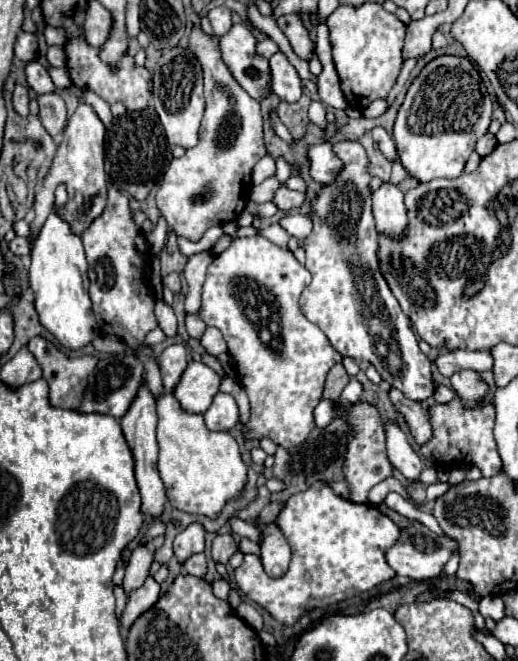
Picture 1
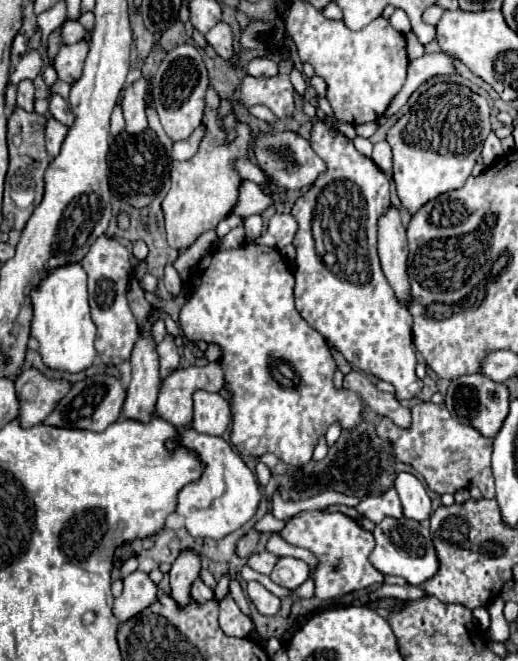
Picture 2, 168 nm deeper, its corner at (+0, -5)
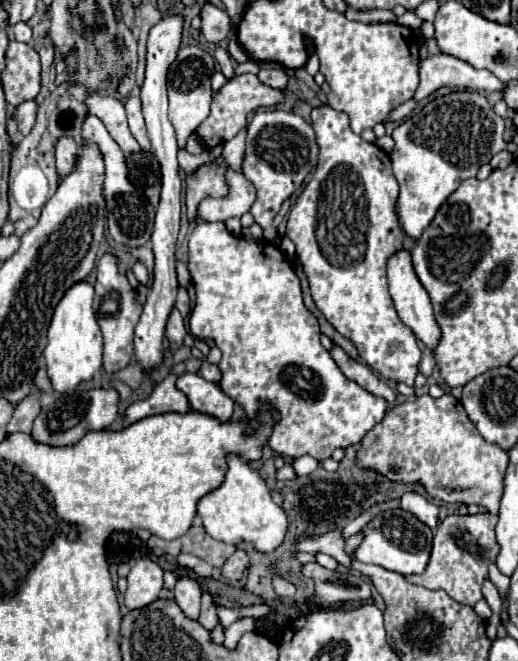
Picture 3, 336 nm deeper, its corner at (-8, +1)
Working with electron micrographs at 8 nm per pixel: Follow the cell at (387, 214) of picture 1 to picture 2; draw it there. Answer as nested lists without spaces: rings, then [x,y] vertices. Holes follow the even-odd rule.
[[[389,206],[389,210],[379,218],[379,258],[389,280],[391,288],[395,290],[401,304],[409,300],[409,280],[407,280],[407,236],[401,224],[399,210]]]

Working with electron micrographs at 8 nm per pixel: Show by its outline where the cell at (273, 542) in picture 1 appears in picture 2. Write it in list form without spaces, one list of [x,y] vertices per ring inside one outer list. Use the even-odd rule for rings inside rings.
[[[283,556],[277,560],[269,578],[275,584],[281,584],[285,588],[295,588],[295,586],[303,584],[307,580],[307,576],[309,576],[309,566],[303,560]]]

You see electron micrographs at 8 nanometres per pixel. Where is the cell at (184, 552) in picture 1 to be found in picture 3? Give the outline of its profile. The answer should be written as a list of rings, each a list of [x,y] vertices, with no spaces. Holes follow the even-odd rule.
[[[179,578],[175,586],[175,602],[183,610],[183,614],[191,620],[199,618],[199,602],[201,602],[201,588],[191,578]]]

